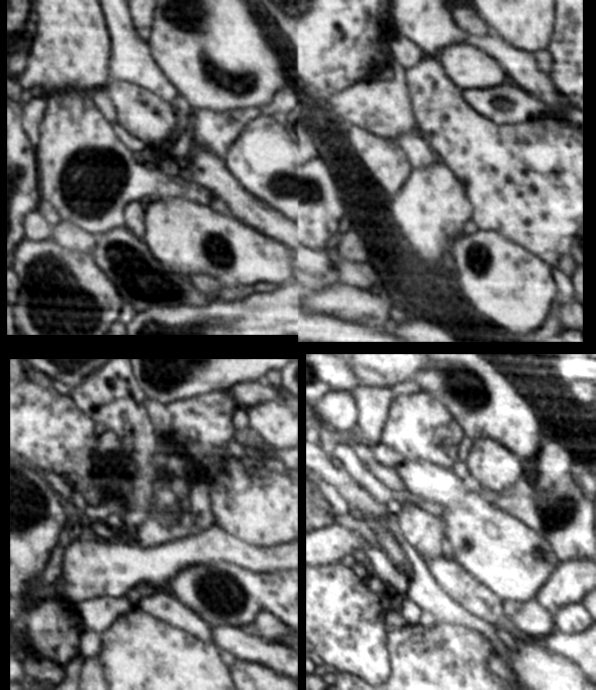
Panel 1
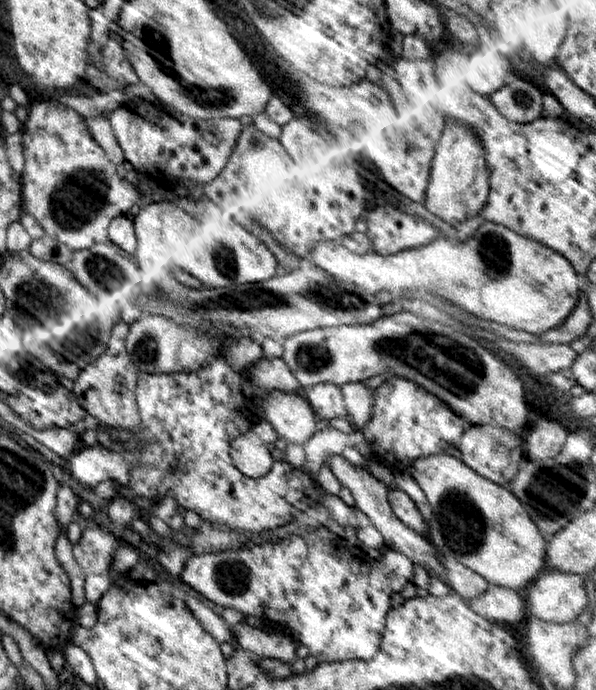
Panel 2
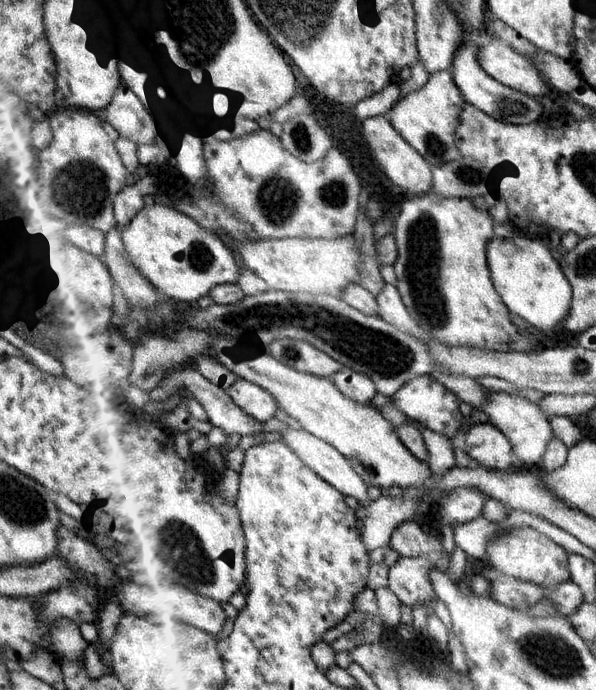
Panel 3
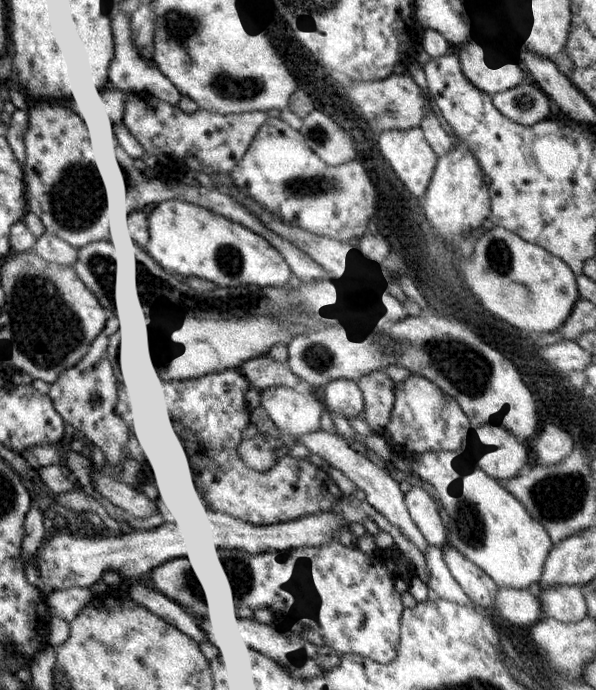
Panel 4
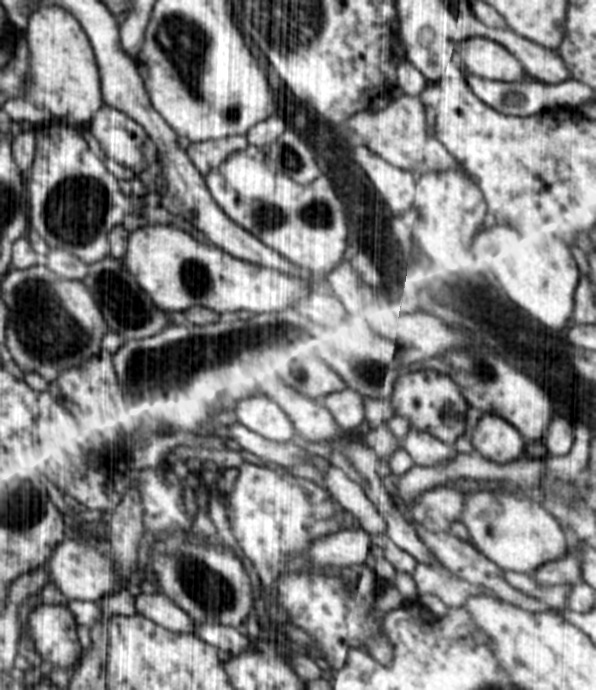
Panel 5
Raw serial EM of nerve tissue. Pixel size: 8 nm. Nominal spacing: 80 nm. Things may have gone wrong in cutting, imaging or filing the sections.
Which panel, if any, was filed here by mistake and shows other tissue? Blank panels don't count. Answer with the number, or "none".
none

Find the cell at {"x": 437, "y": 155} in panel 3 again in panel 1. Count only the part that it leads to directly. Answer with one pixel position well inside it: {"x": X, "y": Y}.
{"x": 383, "y": 108}

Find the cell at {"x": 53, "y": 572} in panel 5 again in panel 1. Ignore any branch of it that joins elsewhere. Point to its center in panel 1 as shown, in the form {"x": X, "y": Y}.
{"x": 91, "y": 571}

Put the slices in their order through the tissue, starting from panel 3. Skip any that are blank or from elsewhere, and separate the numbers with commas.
3, 5, 1, 4, 2

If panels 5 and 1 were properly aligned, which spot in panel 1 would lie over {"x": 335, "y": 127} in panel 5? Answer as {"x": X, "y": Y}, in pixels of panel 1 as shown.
{"x": 330, "y": 107}

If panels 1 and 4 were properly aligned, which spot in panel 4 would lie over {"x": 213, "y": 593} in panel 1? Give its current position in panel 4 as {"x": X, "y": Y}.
{"x": 191, "y": 583}

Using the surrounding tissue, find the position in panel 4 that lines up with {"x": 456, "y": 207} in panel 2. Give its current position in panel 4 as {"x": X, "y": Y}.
{"x": 460, "y": 208}

